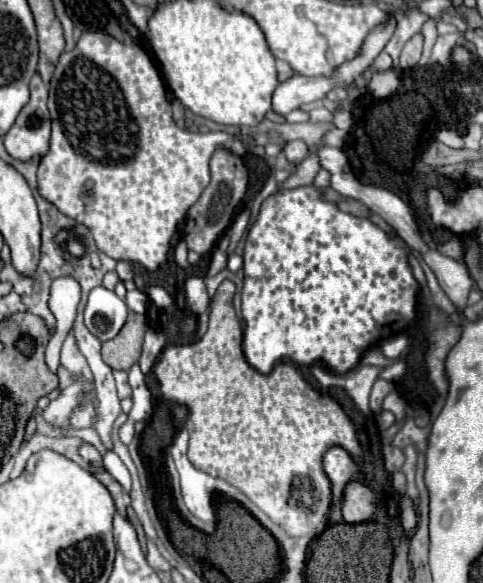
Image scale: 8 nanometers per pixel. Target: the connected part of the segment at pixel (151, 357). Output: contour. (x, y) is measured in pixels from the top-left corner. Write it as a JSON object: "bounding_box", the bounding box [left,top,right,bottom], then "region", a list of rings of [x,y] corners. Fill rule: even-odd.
{"bounding_box":[140,330,164,374],"region":[[[148,330],[146,338],[144,338],[142,356],[140,356],[140,368],[142,368],[144,374],[148,374],[152,370],[152,366],[156,364],[162,348],[164,348],[164,336],[154,332],[154,330]]]}

